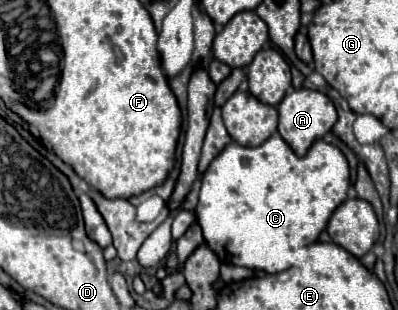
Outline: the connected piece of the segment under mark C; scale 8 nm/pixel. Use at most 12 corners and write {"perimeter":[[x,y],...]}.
{"perimeter":[[316,140],[230,142],[196,220],[222,264],[278,274],[346,200]]}

